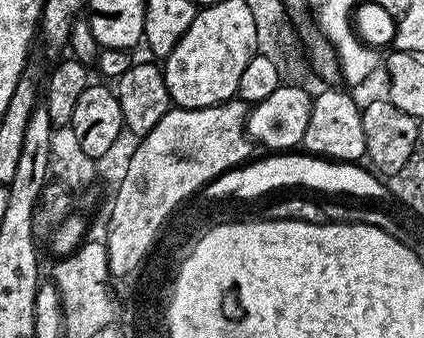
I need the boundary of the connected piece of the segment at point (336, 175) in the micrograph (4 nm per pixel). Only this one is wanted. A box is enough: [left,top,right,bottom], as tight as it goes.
[219,152,384,200]

